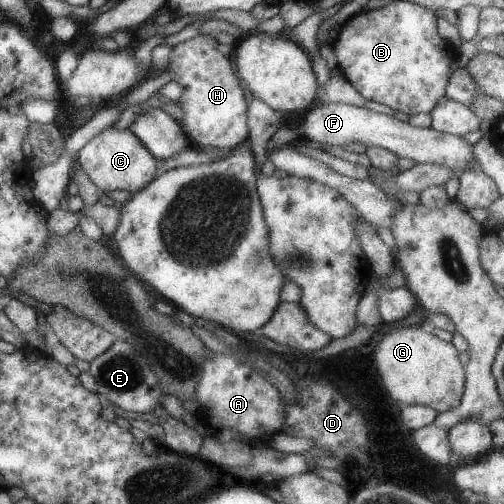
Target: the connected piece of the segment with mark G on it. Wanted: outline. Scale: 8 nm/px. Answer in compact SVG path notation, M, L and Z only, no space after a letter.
M419 327L390 329L387 334L381 336L381 340L377 342L373 356L371 356L388 397L392 401L401 402L401 404L428 406L436 413L442 413L459 406L465 386L465 372L464 366L457 359L459 352L451 342L442 341L431 333L423 332Z

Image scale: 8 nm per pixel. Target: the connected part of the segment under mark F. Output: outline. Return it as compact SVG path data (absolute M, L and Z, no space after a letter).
M315 102L300 124L303 138L319 144L343 144L361 142L366 146L384 148L398 157L413 160L415 163L441 164L449 170L463 172L474 159L473 145L463 138L440 133L431 127L415 127L389 115L375 113L365 107L357 107L341 102Z

